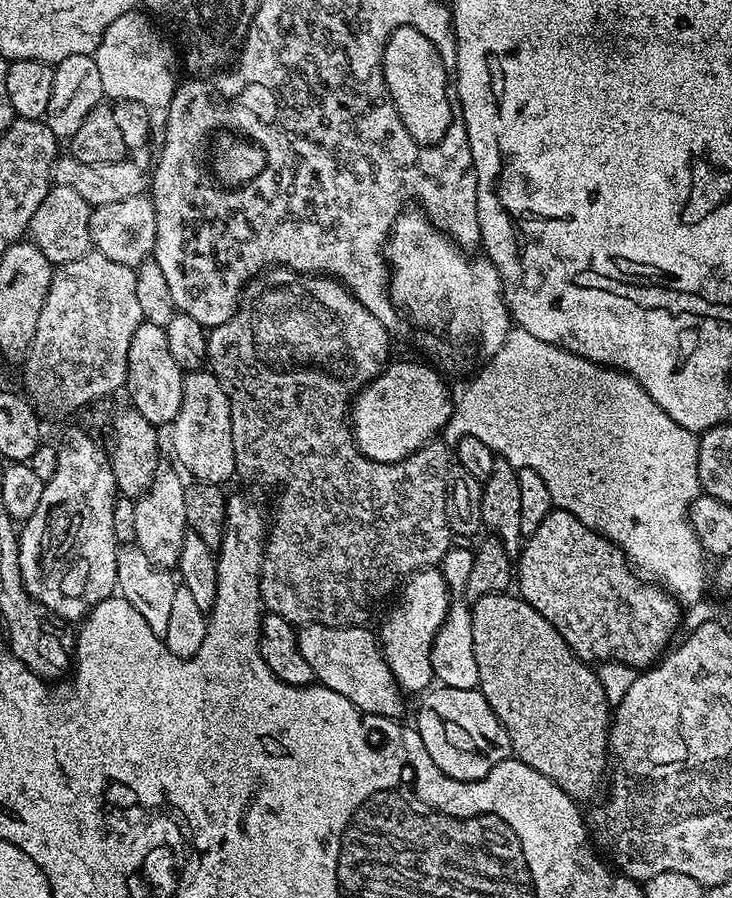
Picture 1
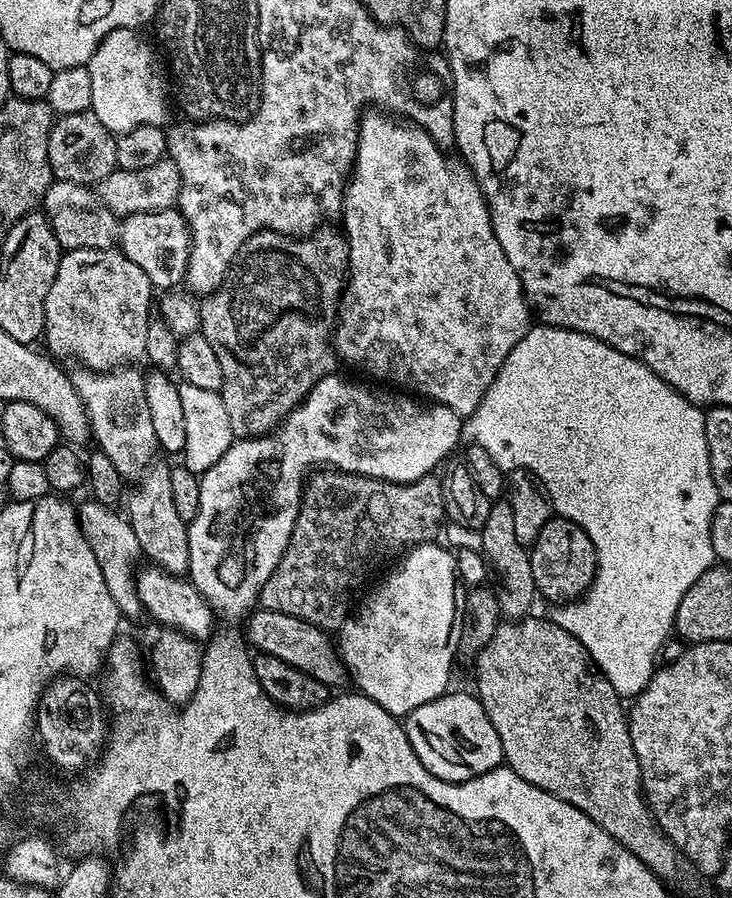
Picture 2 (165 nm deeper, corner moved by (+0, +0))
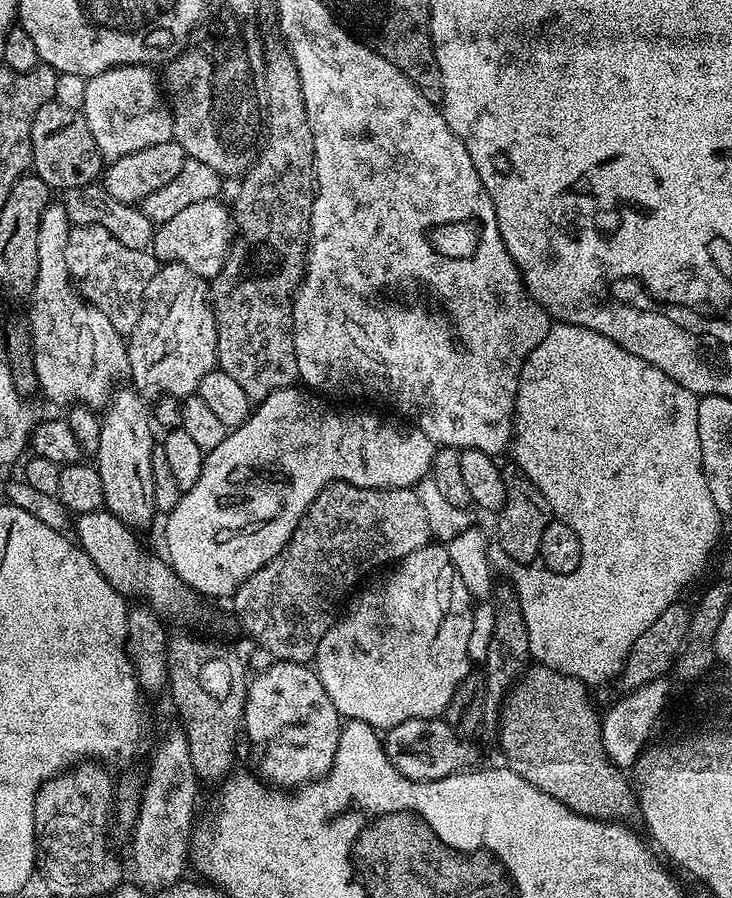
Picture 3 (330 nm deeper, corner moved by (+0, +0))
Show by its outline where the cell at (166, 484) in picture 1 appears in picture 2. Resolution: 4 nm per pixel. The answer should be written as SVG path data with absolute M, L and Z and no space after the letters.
M80 366L70 376L73 388L84 403L94 444L96 440L95 447L104 452L114 466L118 466L118 474L122 474L128 482L143 480L158 453L154 421L150 419L150 406L146 404L146 376L136 368L139 367L121 366L110 372L93 372Z

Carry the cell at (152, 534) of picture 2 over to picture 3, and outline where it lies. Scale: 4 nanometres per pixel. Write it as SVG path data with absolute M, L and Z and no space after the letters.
M131 386L123 387L117 387L113 391L112 399L100 421L102 438L98 441L94 465L102 478L103 507L129 528L139 530L158 516L152 465L152 451L158 446L158 440L157 437L156 440L152 437L154 423L144 397Z

